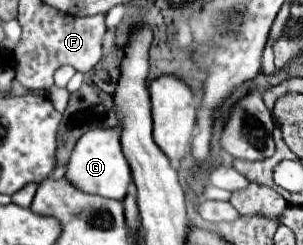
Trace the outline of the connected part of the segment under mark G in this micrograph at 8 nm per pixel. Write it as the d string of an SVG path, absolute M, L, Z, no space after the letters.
M120 128L114 130L88 130L74 146L72 156L66 166L66 176L64 176L74 188L88 192L88 194L98 194L104 198L112 200L122 200L128 192L128 186L132 182L130 176L130 166L122 154L120 148Z

